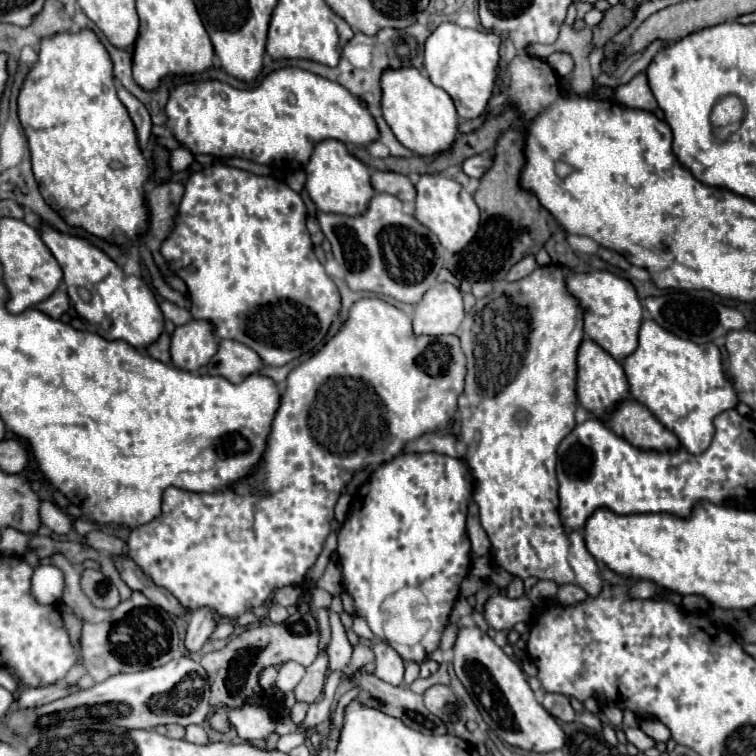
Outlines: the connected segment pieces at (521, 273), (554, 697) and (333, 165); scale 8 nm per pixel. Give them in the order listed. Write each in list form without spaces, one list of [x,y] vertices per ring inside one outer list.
[[[528,255],[528,257],[524,257],[522,261],[518,261],[518,263],[508,271],[508,277],[506,277],[506,279],[508,279],[508,281],[518,281],[518,279],[530,275],[536,267],[538,267],[538,265],[536,265],[534,255]]]
[[[544,693],[542,697],[542,705],[544,709],[554,715],[556,719],[560,721],[574,721],[576,719],[576,713],[568,701],[566,695],[560,695],[560,693]]]
[[[332,139],[318,143],[306,165],[306,175],[306,191],[318,211],[338,215],[364,215],[364,211],[368,211],[368,199],[374,195],[370,171],[362,161],[348,153],[344,143]]]

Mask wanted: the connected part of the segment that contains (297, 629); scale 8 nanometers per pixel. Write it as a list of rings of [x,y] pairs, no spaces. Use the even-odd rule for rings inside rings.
[[[296,613],[282,625],[266,623],[266,625],[252,627],[252,629],[244,631],[242,635],[238,635],[236,639],[232,639],[222,651],[202,655],[200,665],[204,667],[206,675],[212,681],[210,705],[216,709],[216,713],[210,721],[212,727],[216,731],[228,731],[228,717],[224,713],[224,707],[238,709],[238,707],[242,707],[242,701],[248,695],[260,693],[260,687],[258,687],[260,669],[272,667],[272,665],[278,665],[278,663],[290,661],[290,659],[296,659],[298,663],[308,667],[318,657],[318,653],[320,653],[318,621],[312,617],[312,613],[306,613],[306,615]]]

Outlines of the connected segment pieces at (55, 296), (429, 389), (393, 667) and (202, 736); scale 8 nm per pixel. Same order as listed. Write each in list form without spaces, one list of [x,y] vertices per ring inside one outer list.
[[[62,291],[52,293],[46,301],[42,301],[42,303],[38,303],[38,305],[36,305],[36,309],[38,309],[38,311],[42,311],[42,313],[50,315],[52,319],[60,319],[60,315],[68,311],[68,307],[70,307],[68,295],[66,295],[66,293],[62,293]]]
[[[370,297],[370,299],[360,299],[352,305],[348,313],[348,321],[344,327],[308,361],[298,365],[286,379],[286,387],[280,395],[280,407],[274,415],[272,429],[268,435],[268,443],[264,449],[264,455],[260,463],[242,479],[238,479],[234,485],[214,491],[214,493],[188,493],[178,487],[168,487],[162,495],[162,513],[152,519],[146,525],[140,525],[130,531],[130,537],[126,539],[128,545],[128,557],[158,585],[170,591],[184,607],[188,609],[202,609],[208,607],[218,619],[238,619],[242,613],[252,611],[254,607],[260,607],[266,603],[272,593],[280,587],[286,585],[302,585],[306,581],[306,573],[314,567],[324,541],[328,537],[330,523],[334,519],[334,505],[344,491],[344,487],[350,483],[352,475],[368,465],[382,465],[398,457],[408,441],[414,441],[422,437],[424,433],[432,433],[436,429],[444,429],[450,419],[454,417],[458,409],[458,397],[464,391],[464,375],[466,375],[466,359],[460,349],[460,339],[458,335],[440,335],[440,337],[430,337],[430,335],[414,335],[412,331],[412,319],[404,311],[396,309],[394,305],[386,303],[384,299]]]
[[[384,641],[374,645],[374,673],[392,685],[402,685],[404,681],[404,661]]]
[[[188,725],[186,727],[186,741],[196,743],[196,745],[204,745],[204,743],[208,743],[208,735],[200,725]]]

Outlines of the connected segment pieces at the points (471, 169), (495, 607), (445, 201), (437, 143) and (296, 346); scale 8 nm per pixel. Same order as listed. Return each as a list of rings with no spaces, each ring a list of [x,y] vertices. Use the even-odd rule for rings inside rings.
[[[474,155],[462,163],[462,169],[468,177],[482,177],[490,165],[492,165],[490,155]]]
[[[494,593],[490,597],[490,601],[486,603],[484,617],[490,627],[500,631],[500,629],[512,629],[516,623],[526,621],[532,615],[532,609],[534,609],[534,605],[526,597],[510,599],[506,595]]]
[[[422,175],[420,181],[416,183],[416,211],[414,217],[424,223],[442,243],[444,249],[452,253],[460,253],[476,235],[480,227],[480,211],[478,205],[474,203],[472,195],[454,179],[446,175]]]
[[[414,67],[388,69],[382,75],[382,113],[396,139],[418,155],[436,155],[448,151],[458,137],[458,113],[452,97],[432,85],[428,77],[424,77]]]
[[[212,165],[206,167],[198,173],[194,173],[188,183],[186,183],[186,193],[182,197],[180,203],[180,211],[176,217],[176,227],[170,233],[170,237],[162,243],[162,255],[164,259],[170,263],[172,271],[176,275],[180,275],[190,291],[192,297],[192,317],[194,319],[206,319],[212,321],[216,325],[216,337],[220,339],[234,339],[240,341],[248,347],[252,347],[266,365],[274,365],[274,367],[282,367],[294,359],[298,359],[300,355],[306,353],[314,353],[324,337],[328,335],[328,329],[332,325],[332,321],[340,315],[340,293],[338,287],[334,285],[334,281],[328,277],[328,273],[324,271],[324,265],[316,259],[314,249],[312,249],[312,241],[310,241],[310,233],[306,229],[306,205],[300,197],[300,193],[292,191],[284,181],[278,181],[274,177],[260,177],[236,167],[226,167],[226,165]]]

